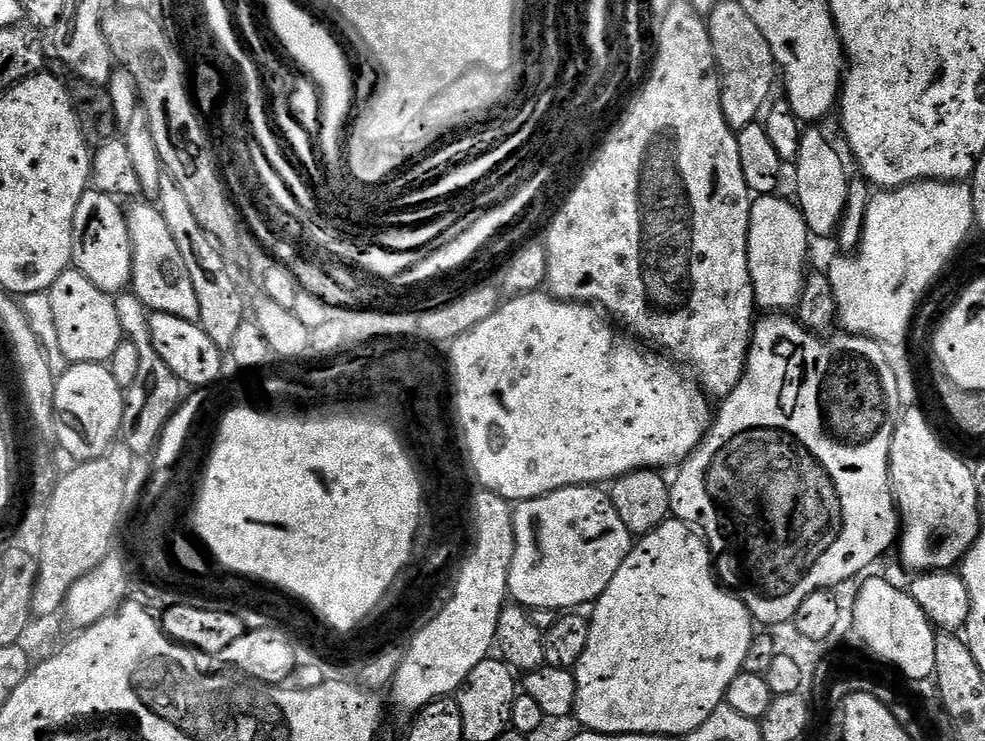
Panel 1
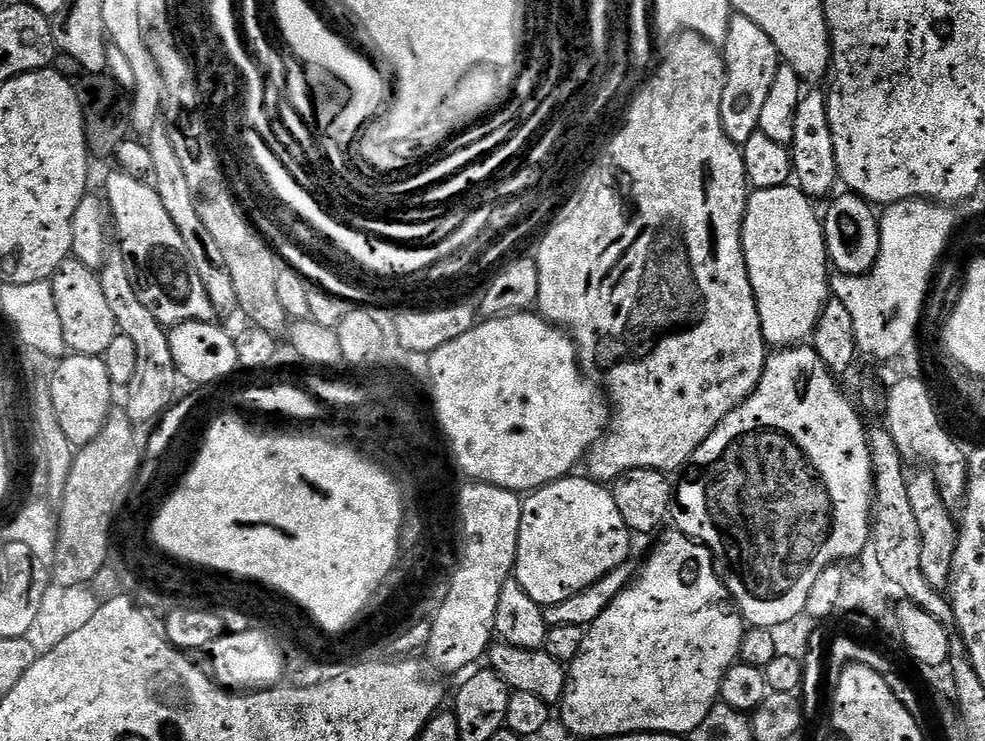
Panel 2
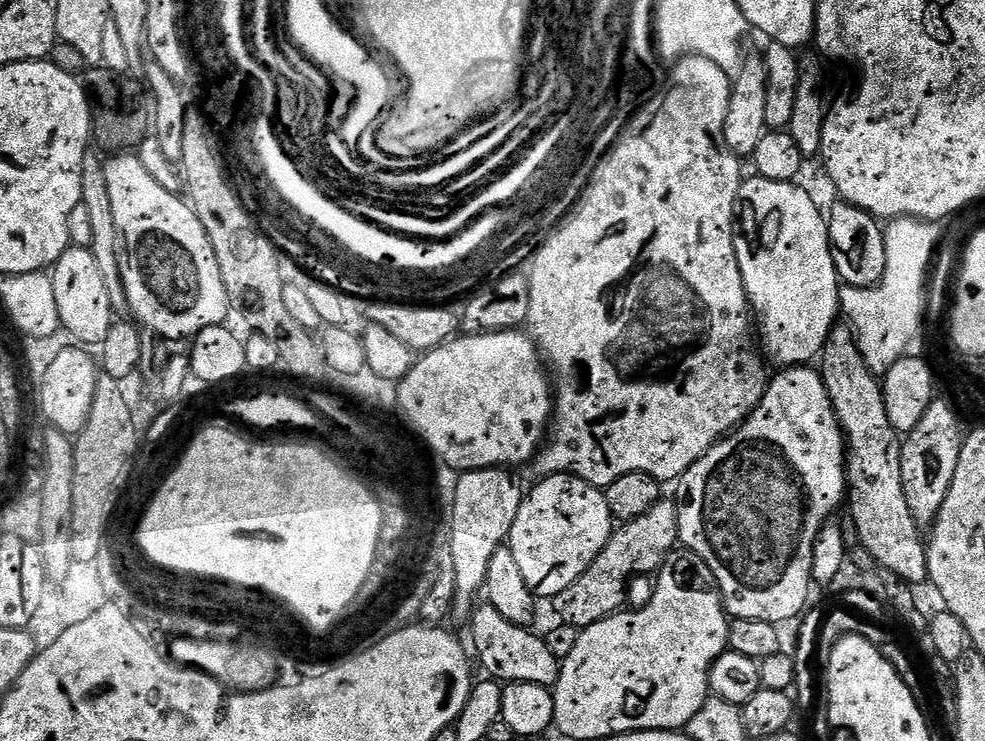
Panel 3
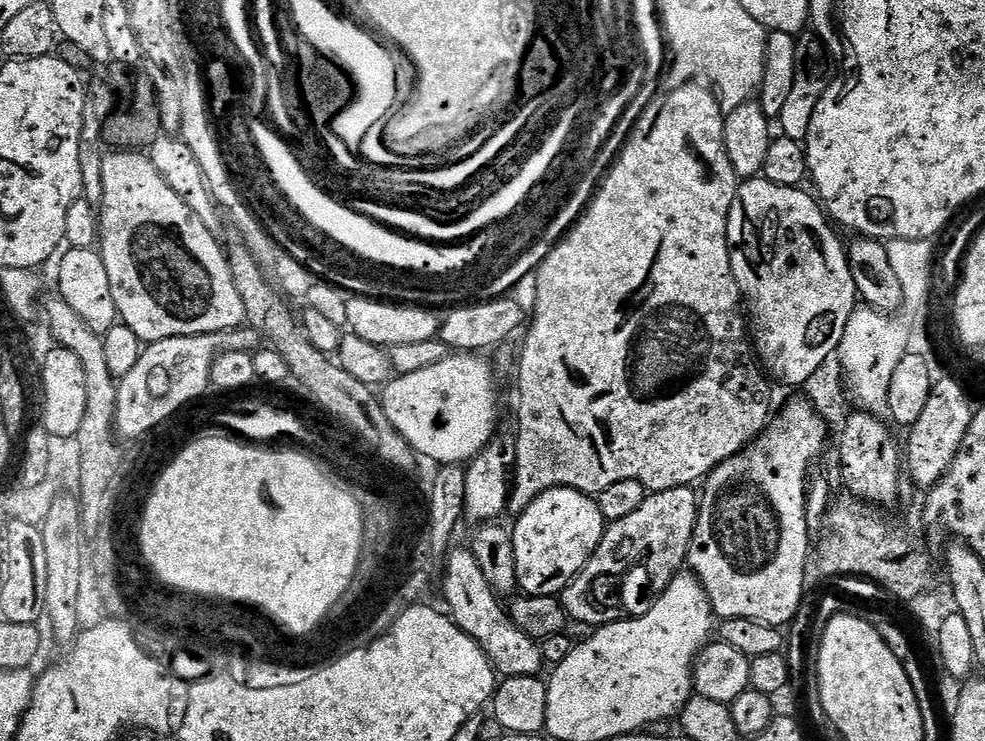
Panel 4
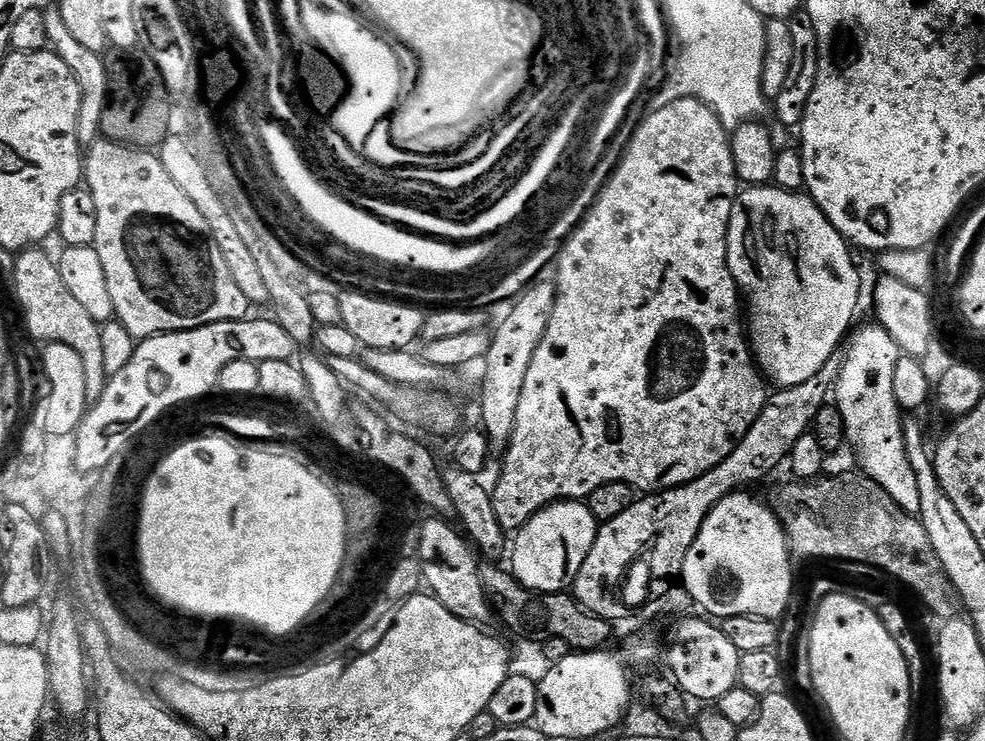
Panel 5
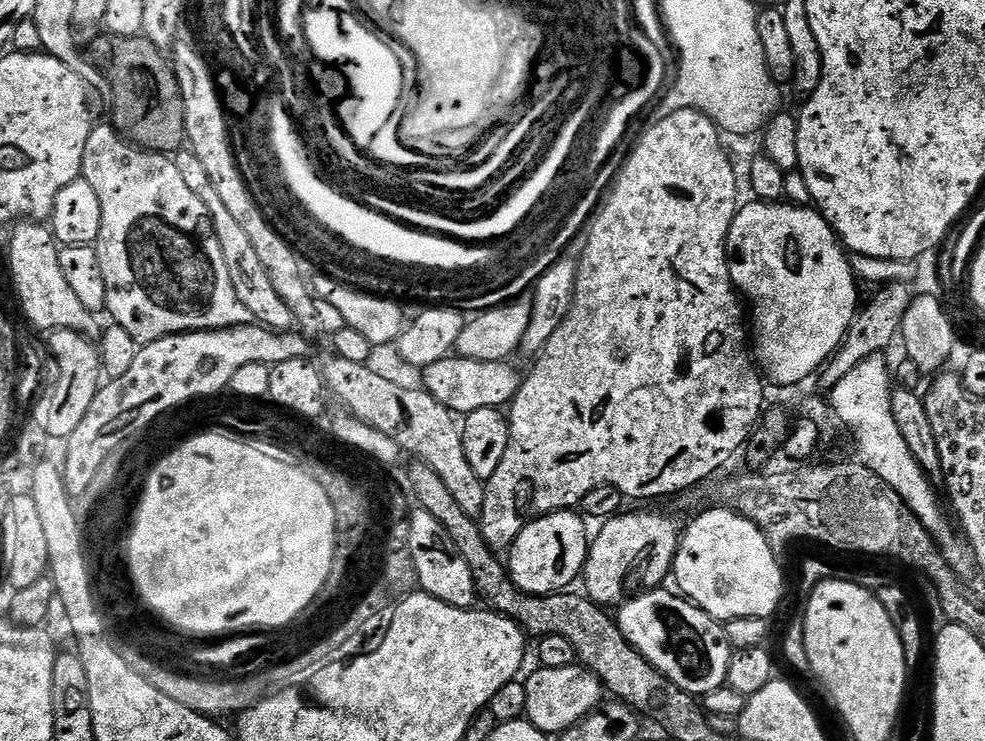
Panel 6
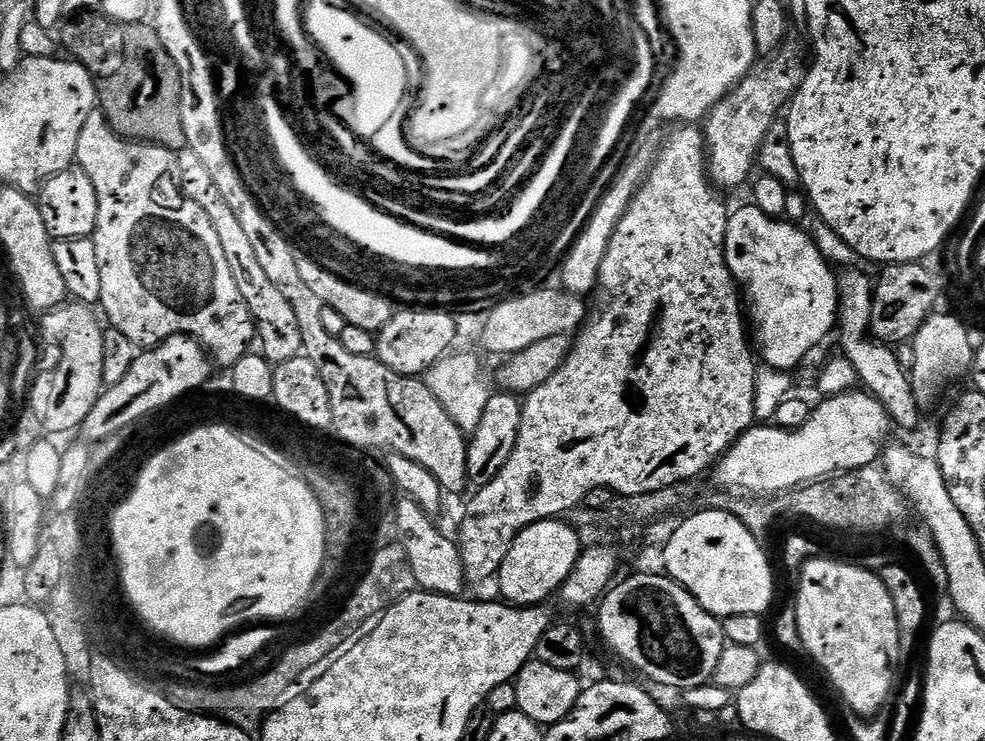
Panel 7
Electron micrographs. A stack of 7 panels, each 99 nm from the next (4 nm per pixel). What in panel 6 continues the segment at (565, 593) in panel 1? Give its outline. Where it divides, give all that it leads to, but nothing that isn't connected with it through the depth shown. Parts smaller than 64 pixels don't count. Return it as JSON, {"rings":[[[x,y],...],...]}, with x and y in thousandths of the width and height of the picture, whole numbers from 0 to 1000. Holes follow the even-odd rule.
{"rings":[[[585,688],[560,691],[545,702],[537,704],[526,721],[523,734],[514,745],[514,765],[520,784],[527,791],[529,799],[537,799],[543,804],[558,804],[561,799],[572,799],[580,795],[581,788],[590,781],[593,760],[597,752],[599,717],[595,709],[594,698]]]}

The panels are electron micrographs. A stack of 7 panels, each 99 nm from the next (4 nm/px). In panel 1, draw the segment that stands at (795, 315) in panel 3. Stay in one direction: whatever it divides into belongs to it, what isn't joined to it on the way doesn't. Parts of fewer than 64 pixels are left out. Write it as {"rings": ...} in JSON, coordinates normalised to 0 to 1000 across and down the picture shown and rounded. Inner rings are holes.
{"rings":[[[792,262],[769,263],[761,283],[759,306],[761,375],[769,412],[784,424],[796,424],[811,412],[818,363],[821,360],[819,356],[822,314],[811,279],[803,269],[800,270],[795,270]]]}

